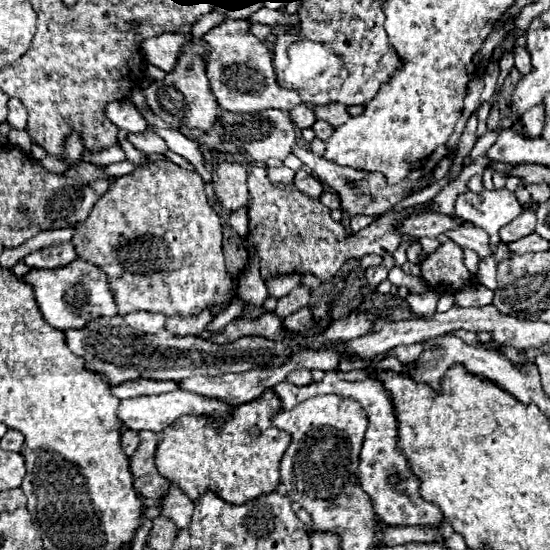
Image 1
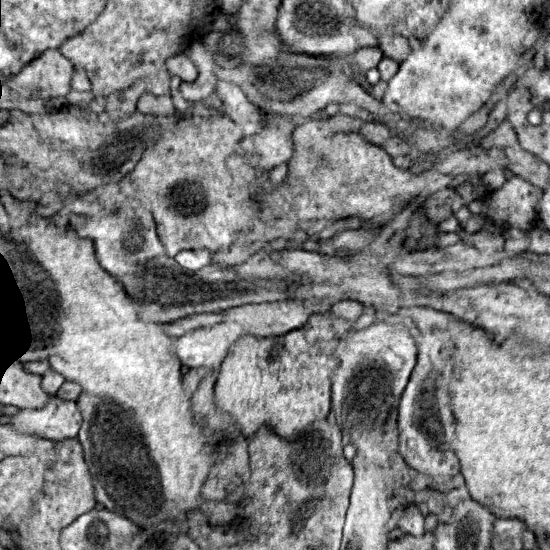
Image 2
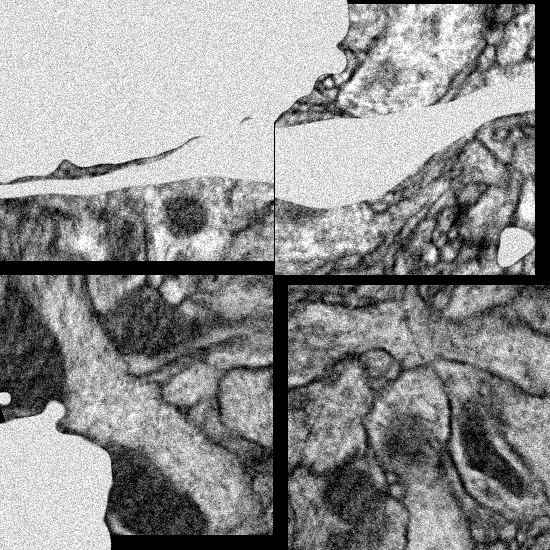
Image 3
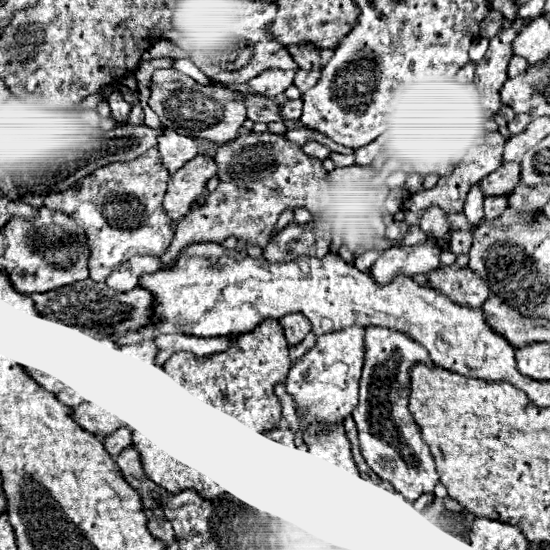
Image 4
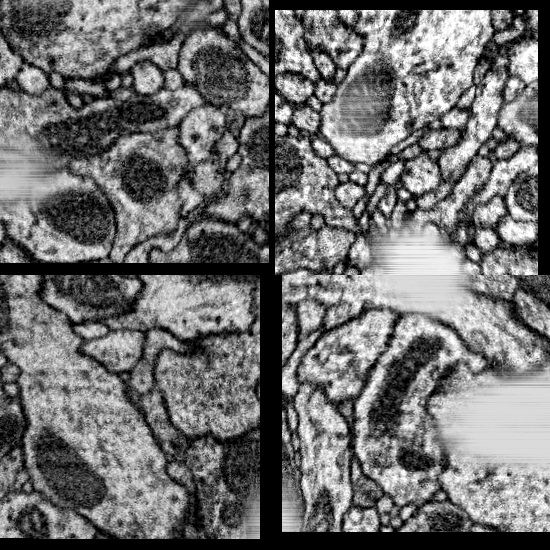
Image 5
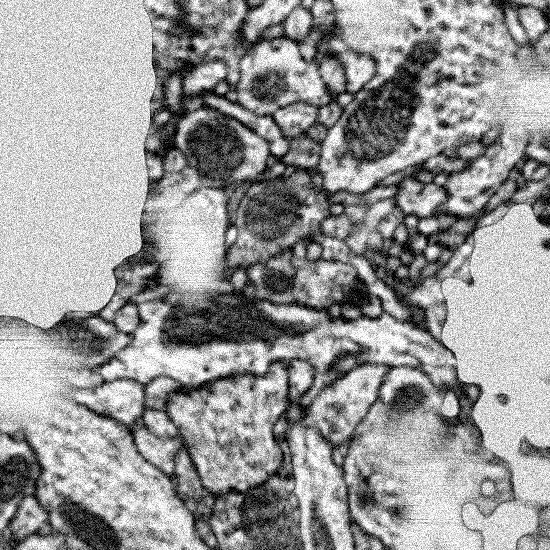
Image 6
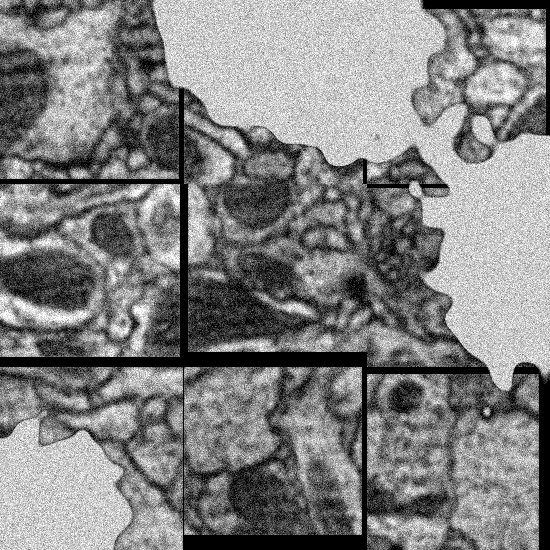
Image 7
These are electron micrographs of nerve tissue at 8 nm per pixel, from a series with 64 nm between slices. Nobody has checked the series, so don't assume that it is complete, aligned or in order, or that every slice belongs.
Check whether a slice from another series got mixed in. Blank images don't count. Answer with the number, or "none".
none

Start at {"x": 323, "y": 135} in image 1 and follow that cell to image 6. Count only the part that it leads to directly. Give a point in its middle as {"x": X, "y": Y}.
{"x": 331, "y": 115}

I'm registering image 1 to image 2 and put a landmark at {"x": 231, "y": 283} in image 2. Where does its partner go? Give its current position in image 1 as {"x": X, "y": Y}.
{"x": 187, "y": 352}

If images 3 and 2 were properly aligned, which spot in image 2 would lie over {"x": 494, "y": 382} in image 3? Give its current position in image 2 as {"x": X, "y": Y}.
{"x": 476, "y": 334}

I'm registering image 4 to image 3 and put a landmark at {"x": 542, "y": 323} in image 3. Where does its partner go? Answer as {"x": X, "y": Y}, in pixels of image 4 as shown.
{"x": 463, "y": 298}

